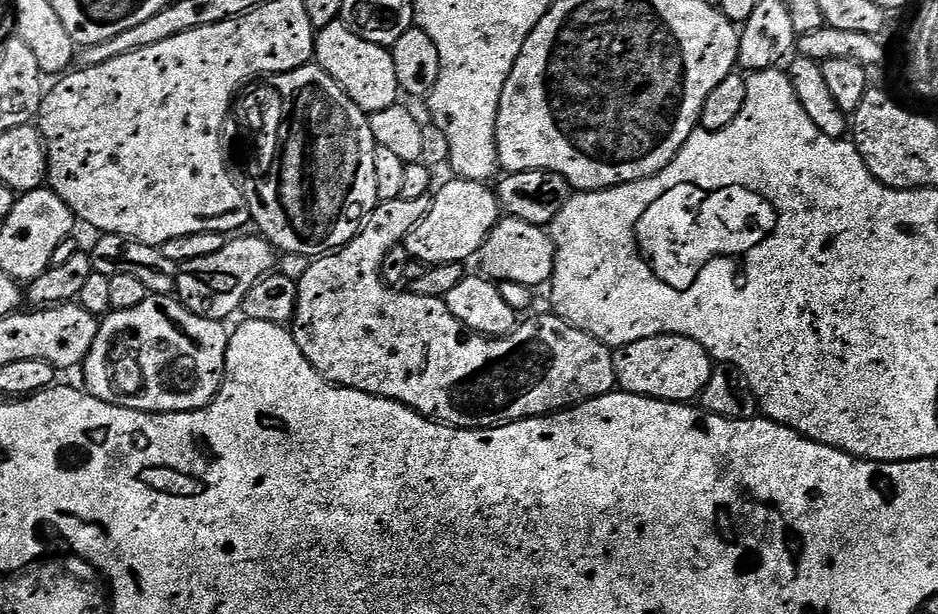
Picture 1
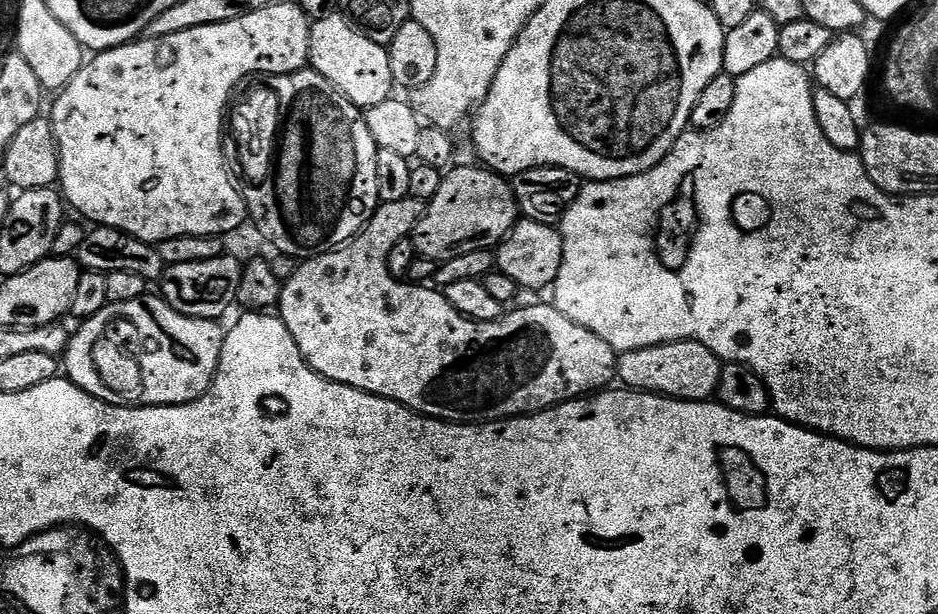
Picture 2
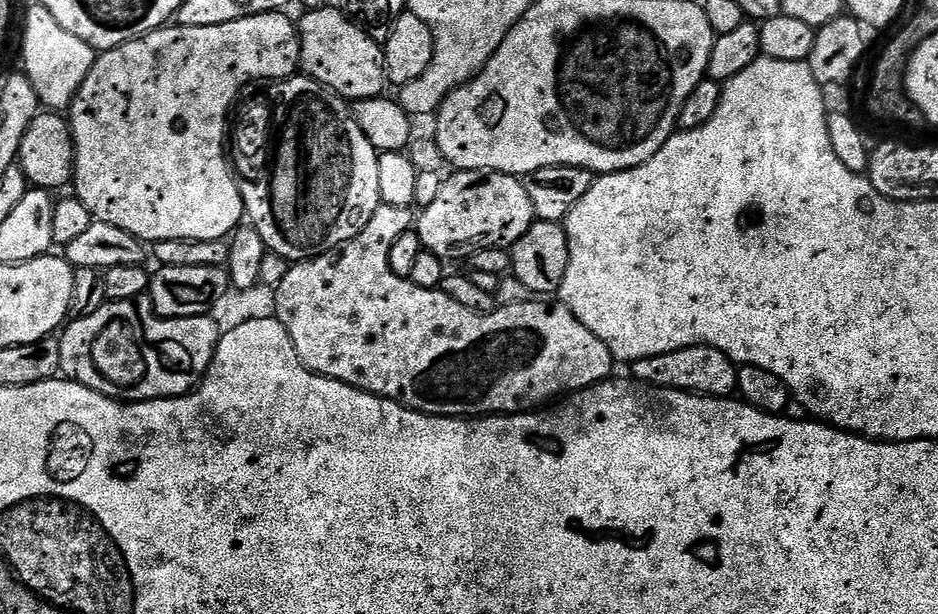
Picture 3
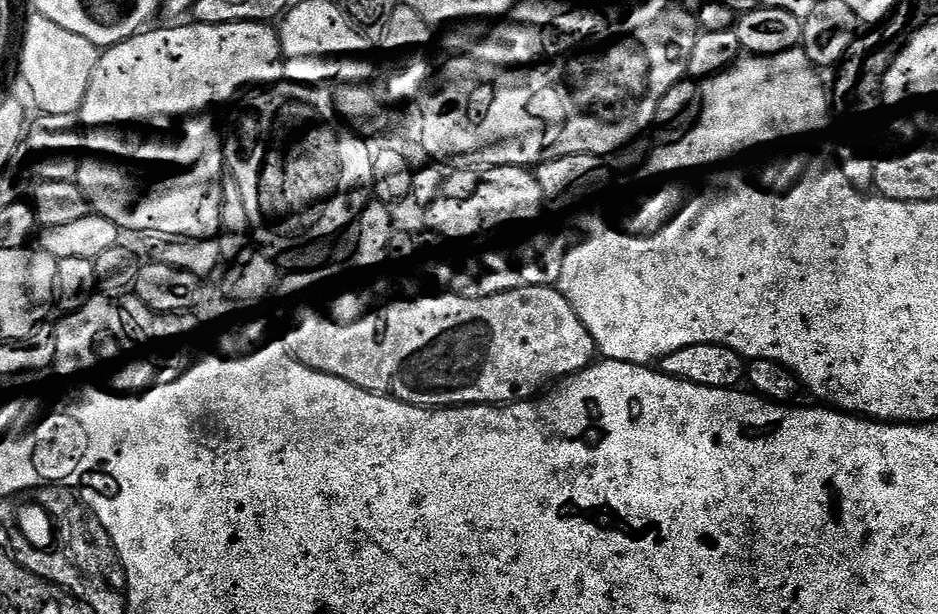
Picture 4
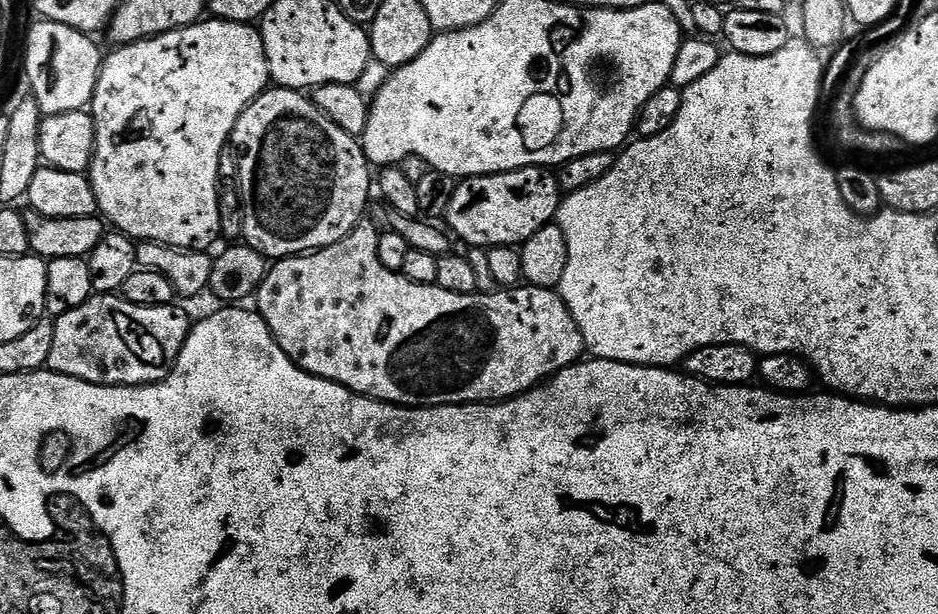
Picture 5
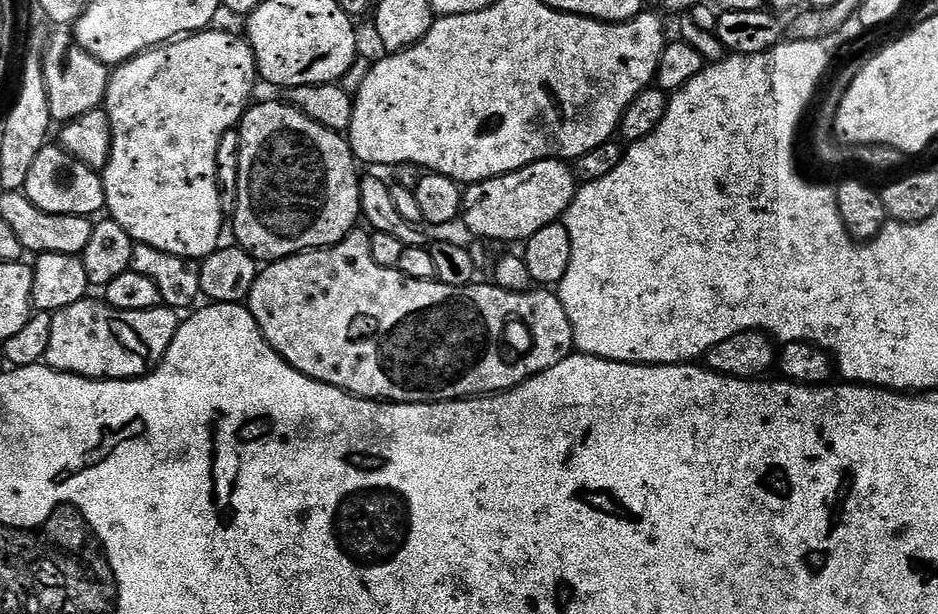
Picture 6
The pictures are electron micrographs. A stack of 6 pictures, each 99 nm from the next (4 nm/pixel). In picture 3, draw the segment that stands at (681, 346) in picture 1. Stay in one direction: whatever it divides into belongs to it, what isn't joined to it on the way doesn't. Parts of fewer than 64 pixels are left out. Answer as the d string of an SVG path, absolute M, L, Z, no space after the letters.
M705 344L674 350L670 354L658 354L654 358L631 361L631 379L654 388L677 388L701 396L728 398L736 392L737 365L722 350Z

